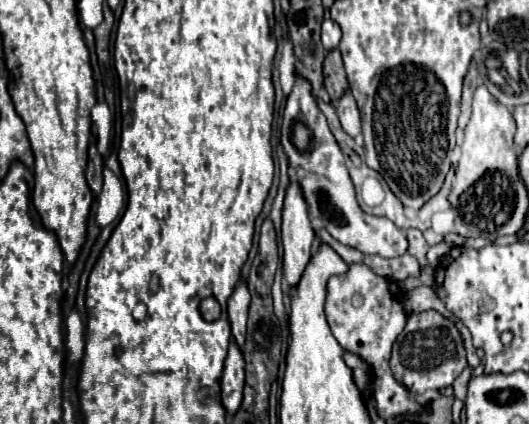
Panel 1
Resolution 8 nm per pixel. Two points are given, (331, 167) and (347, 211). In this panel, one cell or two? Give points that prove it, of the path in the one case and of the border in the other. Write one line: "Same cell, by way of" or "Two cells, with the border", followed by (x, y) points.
Same cell, by way of (343, 189)

